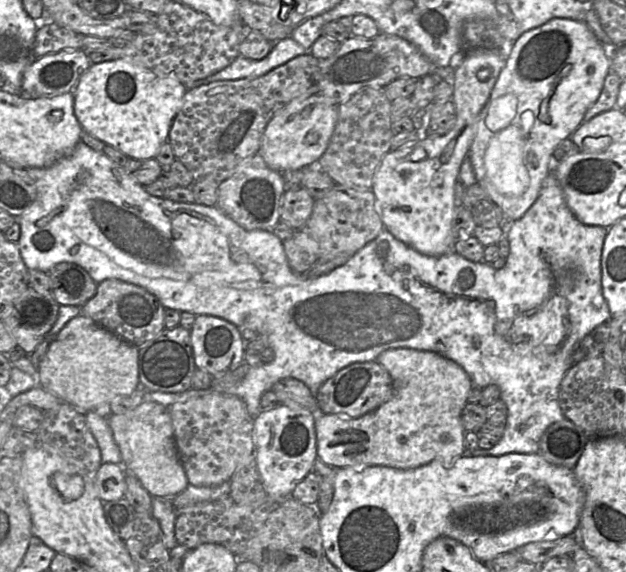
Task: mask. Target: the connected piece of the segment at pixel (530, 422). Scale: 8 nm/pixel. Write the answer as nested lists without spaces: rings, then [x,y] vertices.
[[[81,140],[73,152],[57,160],[49,167],[28,168],[29,175],[35,181],[37,197],[33,204],[19,217],[21,234],[17,242],[21,257],[28,270],[38,269],[49,272],[52,267],[62,262],[75,263],[84,268],[98,284],[106,279],[118,279],[141,286],[158,298],[164,308],[191,312],[195,315],[213,315],[230,321],[241,329],[252,329],[265,334],[269,347],[274,352],[274,359],[258,367],[250,367],[244,378],[234,386],[224,388],[220,392],[236,395],[246,404],[248,413],[255,417],[260,412],[260,398],[274,383],[283,378],[295,378],[303,382],[316,395],[319,387],[339,370],[354,363],[375,361],[384,351],[395,348],[408,348],[419,351],[438,353],[459,364],[471,377],[474,387],[485,388],[496,385],[500,389],[500,400],[507,406],[507,419],[502,437],[490,449],[466,451],[472,456],[502,456],[508,453],[534,454],[539,450],[539,442],[545,430],[565,418],[559,402],[561,382],[573,365],[573,352],[576,345],[594,328],[606,322],[610,317],[608,304],[602,293],[601,256],[607,228],[590,226],[580,222],[566,205],[566,198],[551,169],[545,178],[534,204],[518,220],[513,222],[507,235],[510,245],[509,255],[504,267],[496,270],[485,262],[475,263],[462,256],[448,252],[441,256],[426,256],[407,246],[383,230],[373,241],[356,252],[344,265],[330,273],[314,279],[296,274],[289,267],[282,241],[272,232],[255,229],[245,230],[221,209],[198,203],[175,202],[163,197],[150,195],[142,184],[129,176],[124,167],[113,162],[102,151],[90,148]]]

